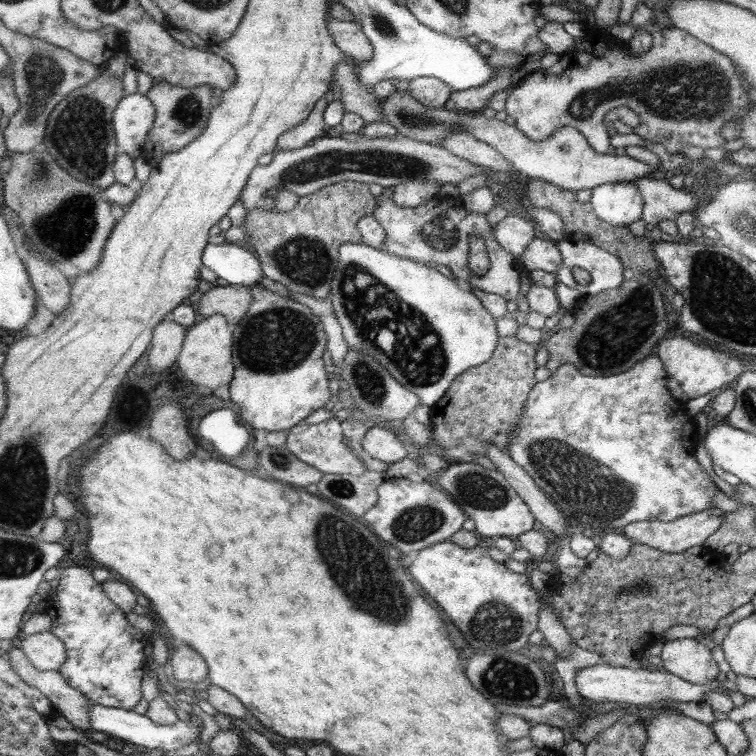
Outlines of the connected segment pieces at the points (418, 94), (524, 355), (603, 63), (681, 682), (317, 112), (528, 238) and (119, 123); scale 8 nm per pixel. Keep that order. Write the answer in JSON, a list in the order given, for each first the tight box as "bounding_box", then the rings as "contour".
[{"bounding_box":[407,75,453,108],"contour":[[[428,75],[409,80],[407,90],[415,100],[431,108],[442,108],[453,91],[442,80]]]},{"bounding_box":[432,335,537,462],"contour":[[[516,335],[499,336],[496,349],[492,356],[474,368],[456,377],[451,388],[444,393],[444,396],[434,404],[432,409],[432,443],[436,443],[441,450],[444,450],[444,459],[451,458],[453,462],[476,462],[476,454],[486,456],[486,445],[492,441],[498,449],[508,452],[508,437],[512,431],[518,429],[518,419],[524,411],[524,401],[537,384],[534,378],[536,364],[536,345],[519,340]]]},{"bounding_box":[506,25,753,154],"contour":[[[586,25],[584,27],[584,32],[586,35],[582,38],[575,38],[574,45],[572,49],[568,50],[567,53],[562,54],[560,60],[552,65],[549,69],[538,69],[529,72],[528,78],[522,80],[520,84],[515,84],[514,89],[510,92],[508,99],[506,100],[506,113],[516,121],[516,128],[520,130],[525,136],[528,136],[531,140],[540,141],[549,138],[558,128],[562,126],[572,126],[587,142],[588,145],[596,152],[604,154],[610,150],[610,136],[608,134],[608,128],[604,124],[604,118],[613,109],[616,107],[628,107],[630,110],[634,111],[636,115],[640,117],[641,124],[637,128],[631,128],[630,126],[622,124],[619,120],[614,120],[612,126],[614,130],[618,131],[619,134],[637,134],[654,144],[662,144],[665,149],[665,152],[668,154],[682,154],[682,150],[690,147],[698,147],[699,149],[709,150],[710,148],[722,148],[726,154],[729,154],[729,151],[726,150],[725,144],[727,140],[722,138],[721,130],[724,126],[733,125],[737,119],[742,119],[747,116],[747,113],[751,112],[751,107],[753,106],[753,101],[749,98],[748,92],[744,91],[744,87],[740,85],[740,76],[736,73],[736,68],[734,63],[726,56],[714,50],[708,44],[700,42],[697,38],[694,38],[692,34],[686,33],[686,30],[680,30],[680,28],[660,28],[656,30],[656,42],[652,45],[652,48],[648,49],[646,53],[642,55],[632,55],[630,51],[630,46],[628,42],[620,41],[614,36],[610,35],[607,30],[600,29],[600,27],[594,25]]]},{"bounding_box":[575,663,736,707],"contour":[[[606,663],[597,664],[588,668],[581,668],[575,676],[578,694],[585,700],[600,702],[626,702],[641,707],[658,704],[661,700],[674,700],[678,702],[700,702],[706,697],[708,691],[736,692],[735,682],[724,679],[712,680],[706,684],[692,684],[683,678],[670,674],[667,670],[650,671],[647,668],[632,670],[623,666],[610,666]]]},{"bounding_box":[277,97,328,151],"contour":[[[324,97],[318,100],[315,108],[301,124],[296,124],[296,127],[277,139],[277,150],[285,151],[304,147],[312,140],[327,134],[328,130],[323,122],[323,115],[328,103],[328,99]]]},{"bounding_box":[493,214,536,258],"contour":[[[520,214],[504,217],[496,227],[493,236],[498,245],[518,258],[528,244],[536,238],[535,224]]]},{"bounding_box":[111,94,154,159],"contour":[[[125,94],[111,117],[118,150],[133,159],[140,156],[154,117],[154,108],[146,95]]]}]

